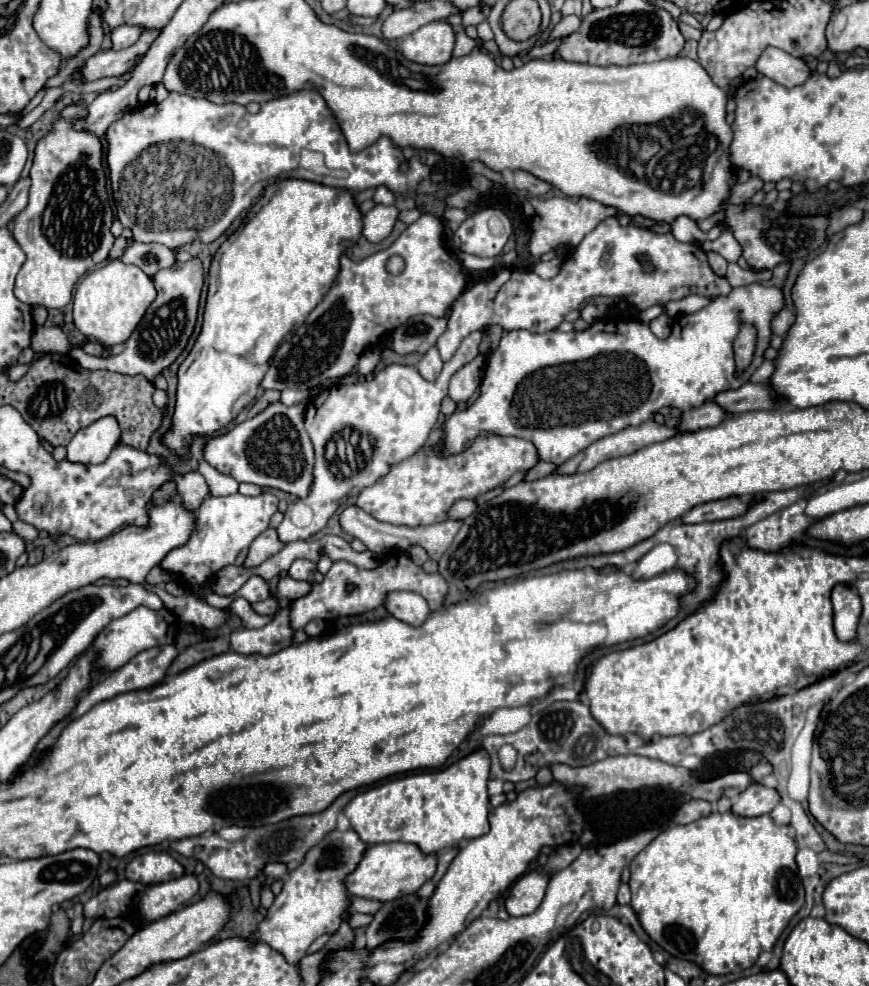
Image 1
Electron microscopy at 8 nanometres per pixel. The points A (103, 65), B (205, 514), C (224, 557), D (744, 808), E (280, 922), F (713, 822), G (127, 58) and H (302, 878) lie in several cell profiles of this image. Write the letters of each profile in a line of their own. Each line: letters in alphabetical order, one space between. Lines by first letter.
A G
B C
D
E H
F

